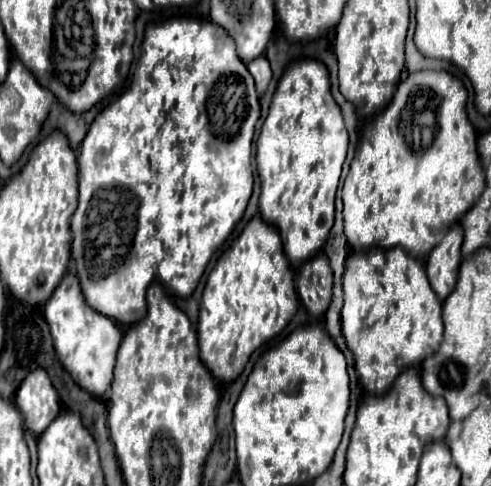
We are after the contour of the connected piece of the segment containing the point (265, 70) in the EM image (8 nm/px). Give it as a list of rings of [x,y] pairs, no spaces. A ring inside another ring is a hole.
[[[261,55],[259,59],[253,59],[249,65],[249,71],[255,79],[255,85],[257,85],[257,93],[263,95],[267,91],[267,85],[271,81],[271,67],[269,67],[269,61]]]

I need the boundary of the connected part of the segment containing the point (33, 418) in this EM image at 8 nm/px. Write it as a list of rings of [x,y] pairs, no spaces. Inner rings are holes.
[[[31,371],[31,375],[23,379],[15,395],[15,407],[23,415],[25,427],[35,437],[49,427],[49,423],[59,415],[61,405],[57,391],[45,371]]]

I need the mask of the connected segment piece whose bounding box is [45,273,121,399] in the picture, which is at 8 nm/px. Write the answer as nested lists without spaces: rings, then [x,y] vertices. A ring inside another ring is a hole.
[[[67,273],[51,299],[45,303],[45,319],[51,321],[51,337],[57,359],[63,369],[71,375],[71,379],[89,395],[103,399],[113,383],[113,369],[117,359],[117,349],[121,343],[121,331],[117,325],[91,309],[81,293],[79,279],[73,273]]]

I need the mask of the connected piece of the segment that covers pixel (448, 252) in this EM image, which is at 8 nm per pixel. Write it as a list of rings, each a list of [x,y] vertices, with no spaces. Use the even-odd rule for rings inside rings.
[[[459,225],[451,227],[445,239],[431,251],[425,261],[425,271],[429,283],[441,301],[455,289],[457,273],[461,265],[461,243],[463,243],[463,229]]]

